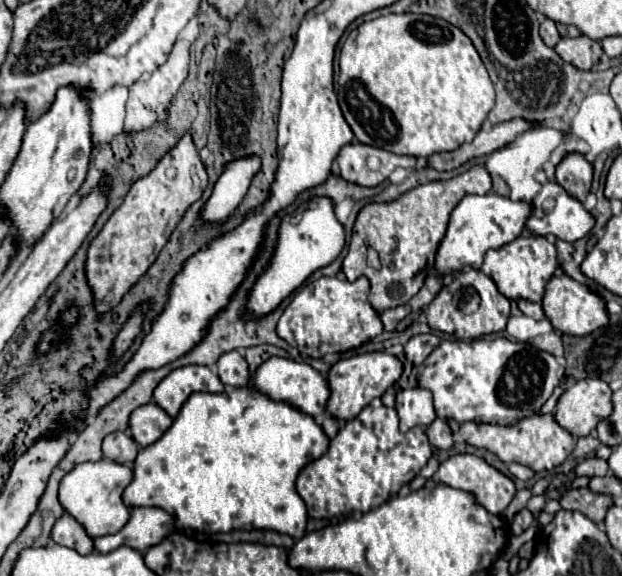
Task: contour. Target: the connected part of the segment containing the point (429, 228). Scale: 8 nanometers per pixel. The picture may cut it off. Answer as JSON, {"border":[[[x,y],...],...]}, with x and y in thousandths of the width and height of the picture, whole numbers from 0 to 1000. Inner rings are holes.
{"border":[[[765,286],[743,304],[733,304],[720,314],[695,314],[672,321],[637,349],[627,352],[592,352],[576,370],[569,387],[569,405],[559,425],[559,443],[553,446],[550,470],[559,488],[572,488],[576,477],[592,481],[595,488],[595,530],[605,540],[650,530],[659,523],[678,498],[685,477],[698,464],[701,432],[717,405],[720,380],[727,363],[746,339],[781,339],[791,328],[788,304],[778,290]],[[592,432],[608,436],[611,464],[601,467],[592,460]]]}

